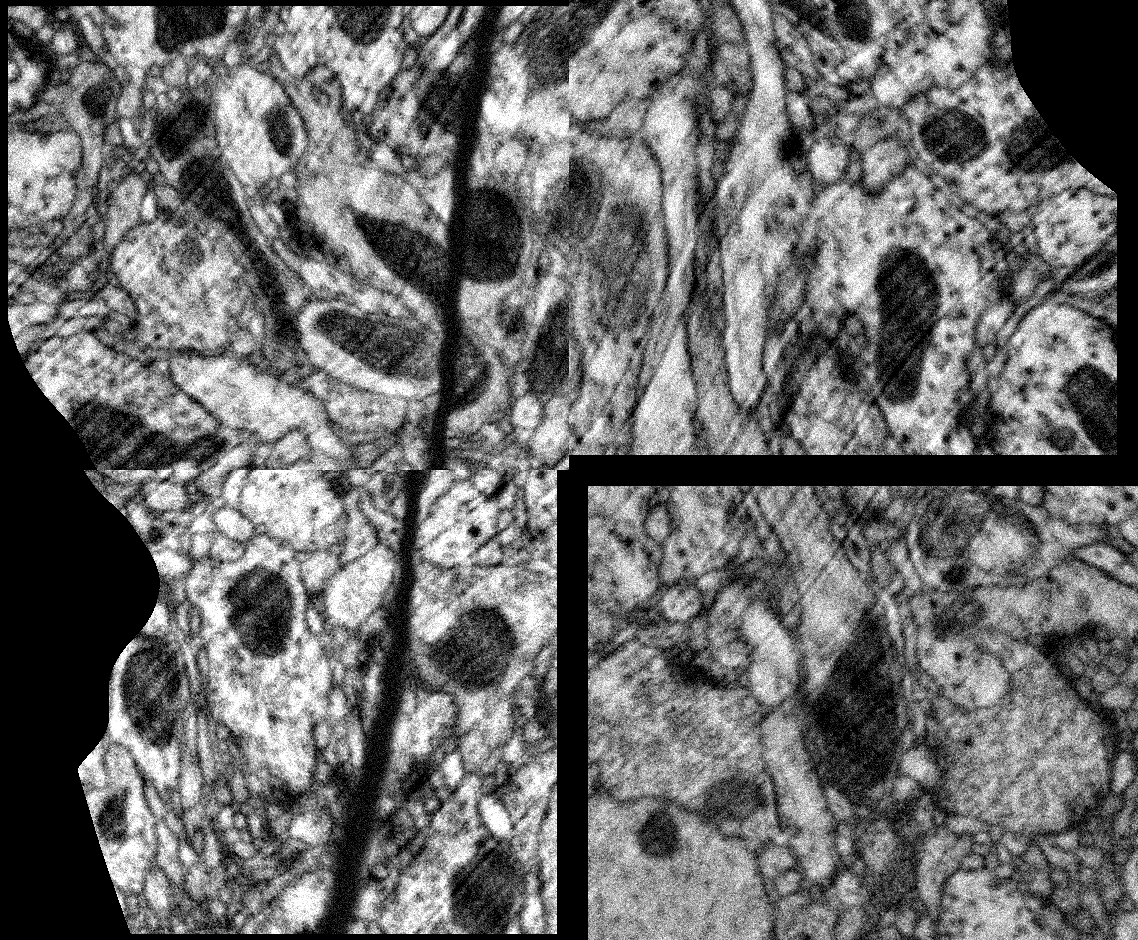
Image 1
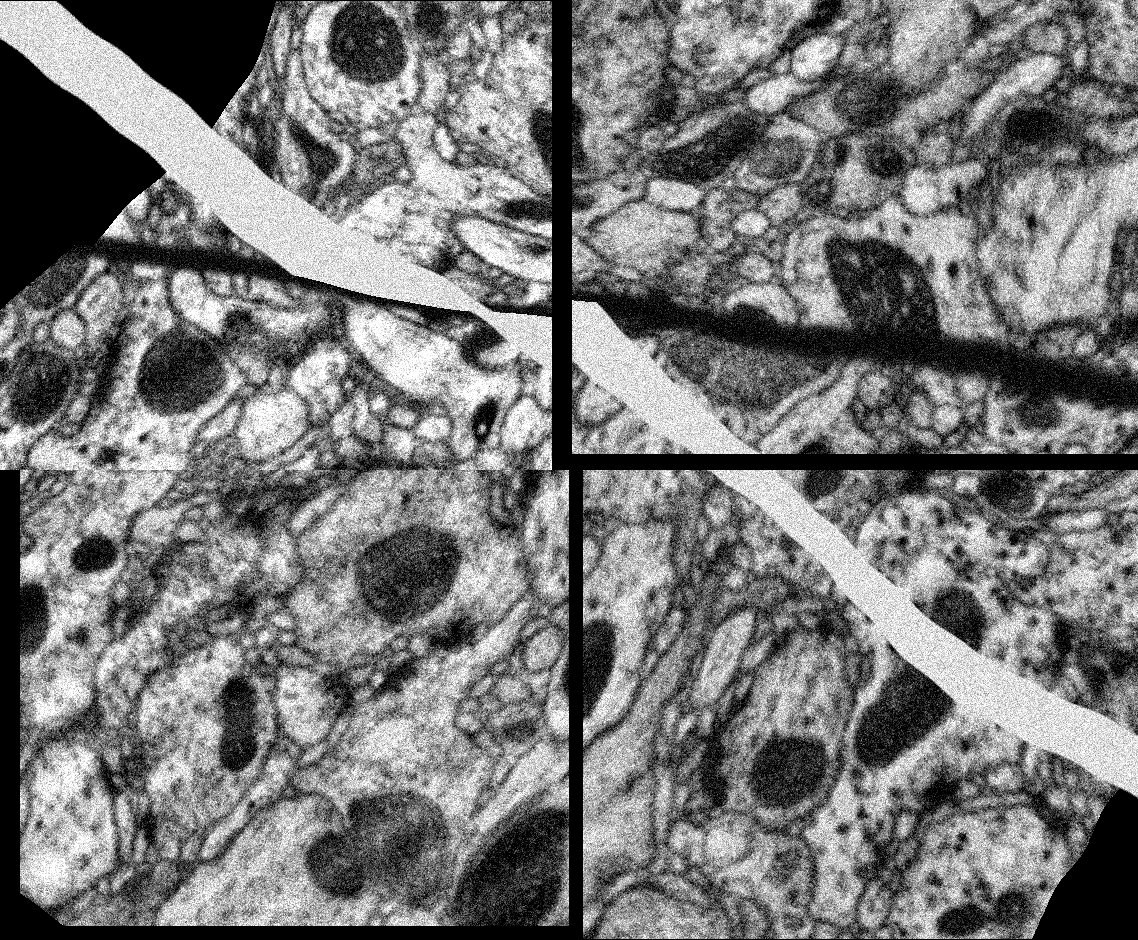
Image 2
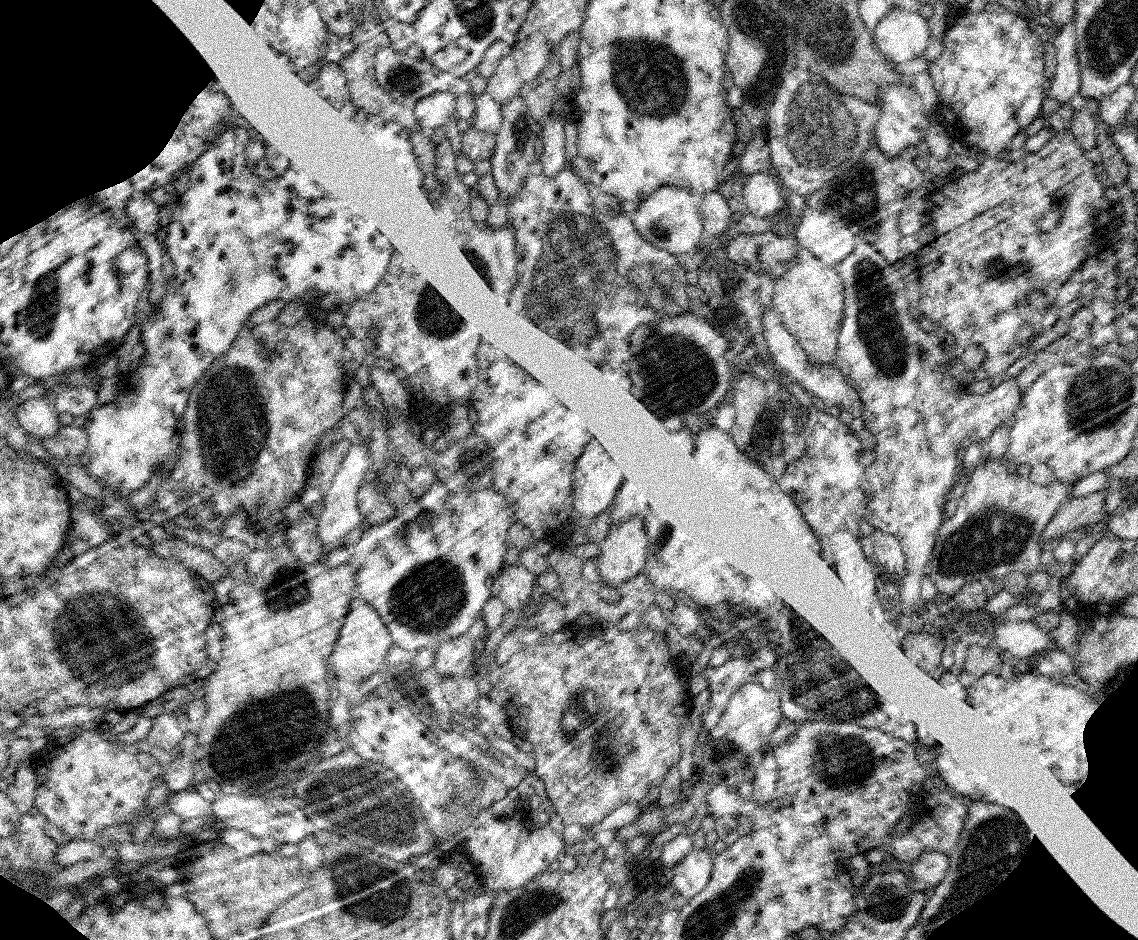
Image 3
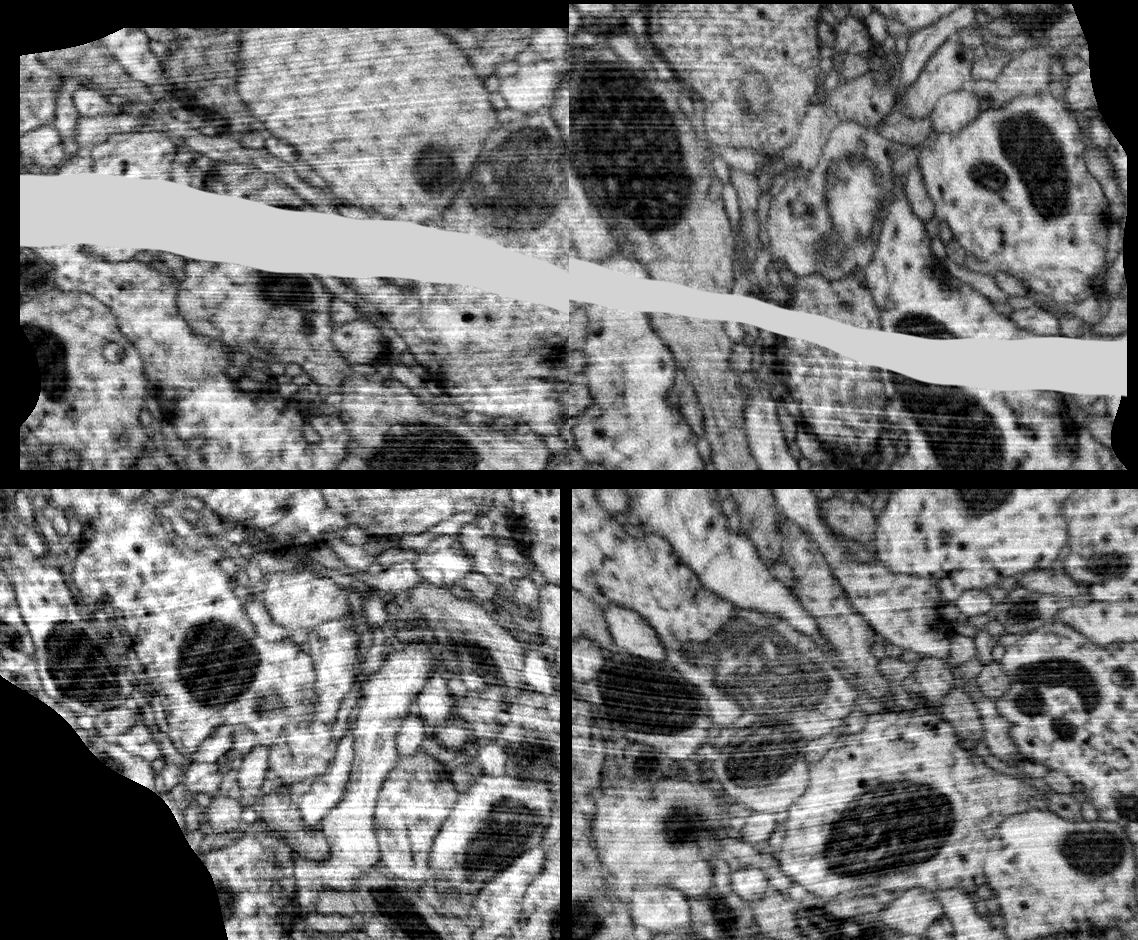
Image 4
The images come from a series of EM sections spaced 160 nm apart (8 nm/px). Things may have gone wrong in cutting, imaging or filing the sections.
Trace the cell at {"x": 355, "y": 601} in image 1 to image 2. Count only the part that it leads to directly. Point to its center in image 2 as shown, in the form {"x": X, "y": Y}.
{"x": 273, "y": 422}

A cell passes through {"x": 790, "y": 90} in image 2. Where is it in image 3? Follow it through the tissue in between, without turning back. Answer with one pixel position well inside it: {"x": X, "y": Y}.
{"x": 903, "y": 122}

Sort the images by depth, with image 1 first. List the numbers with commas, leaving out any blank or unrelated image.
1, 4, 2, 3

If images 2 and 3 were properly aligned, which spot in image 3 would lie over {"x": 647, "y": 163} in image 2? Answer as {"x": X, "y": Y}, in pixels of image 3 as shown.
{"x": 879, "y": 240}

